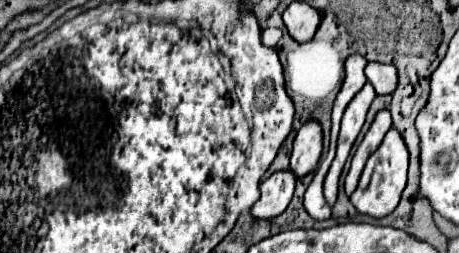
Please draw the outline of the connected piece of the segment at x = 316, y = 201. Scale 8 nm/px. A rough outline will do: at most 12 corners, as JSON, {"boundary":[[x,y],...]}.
{"boundary":[[332,156],[320,162],[304,194],[304,208],[314,220],[328,220],[332,208],[322,182]]}

